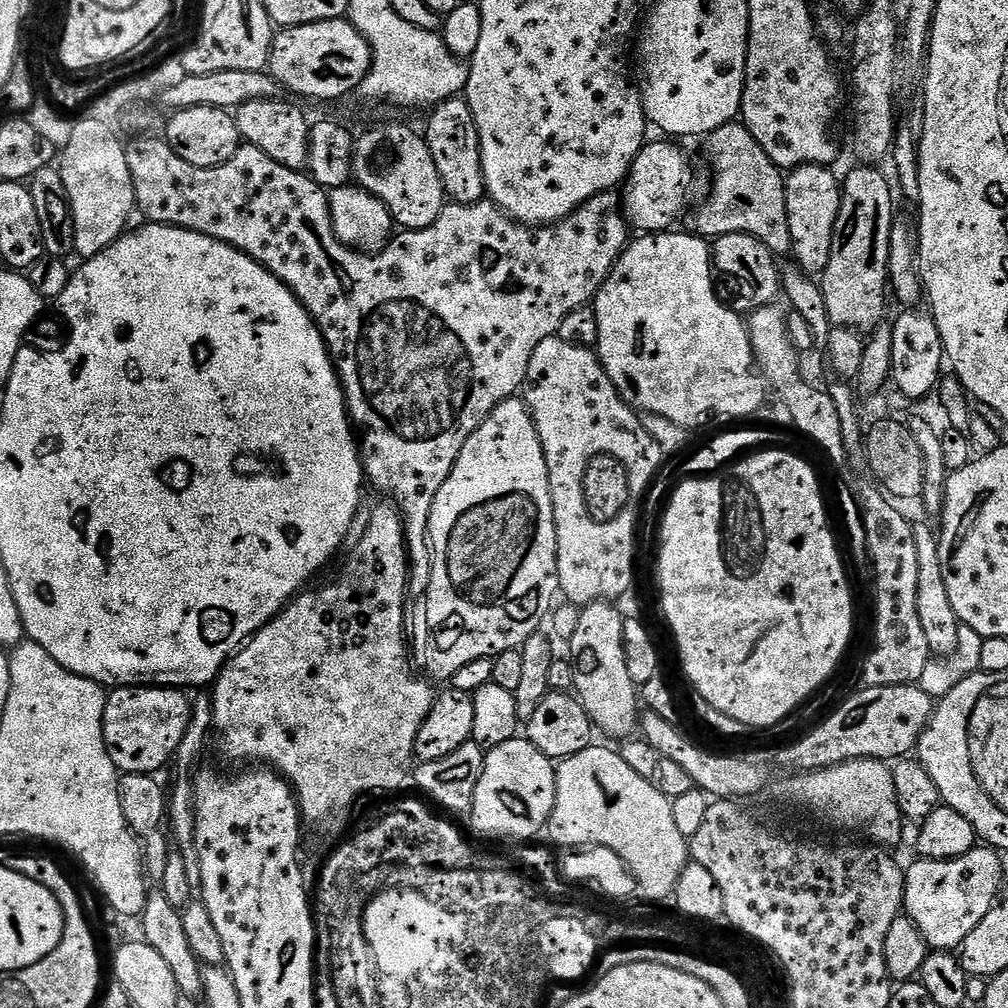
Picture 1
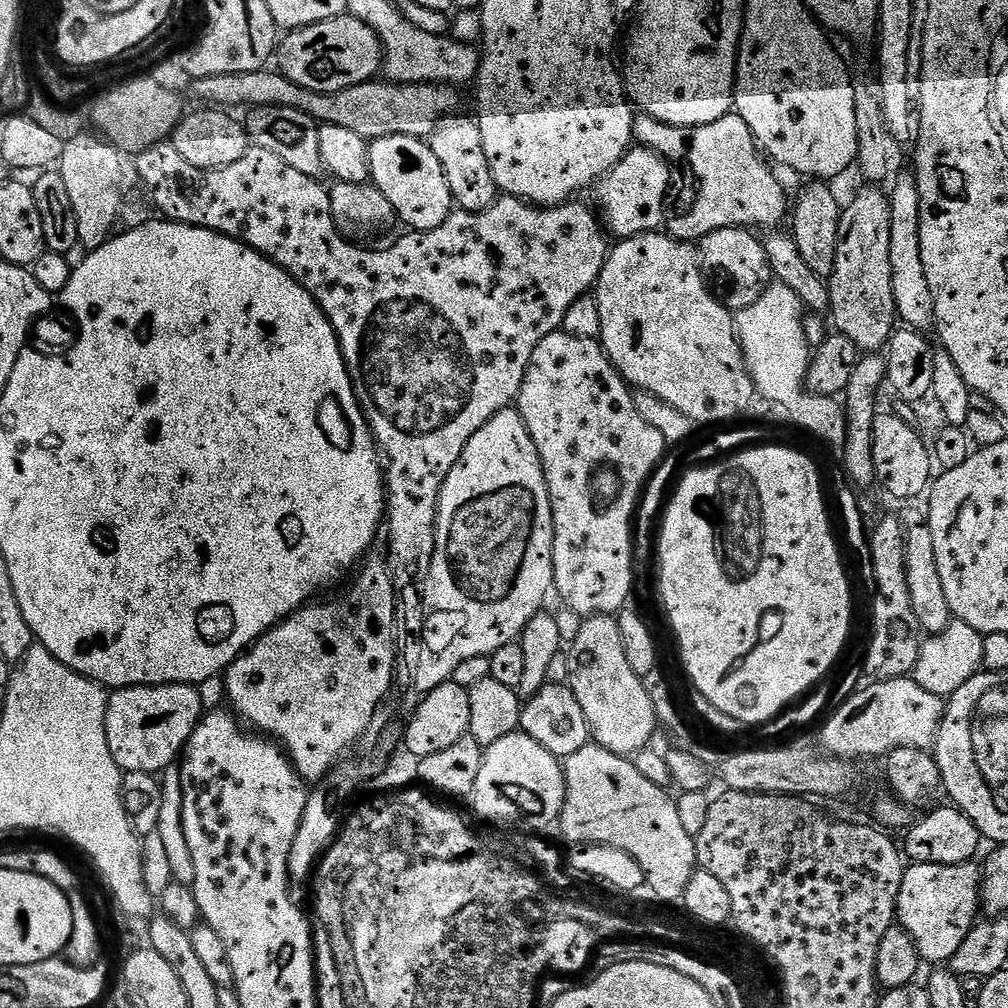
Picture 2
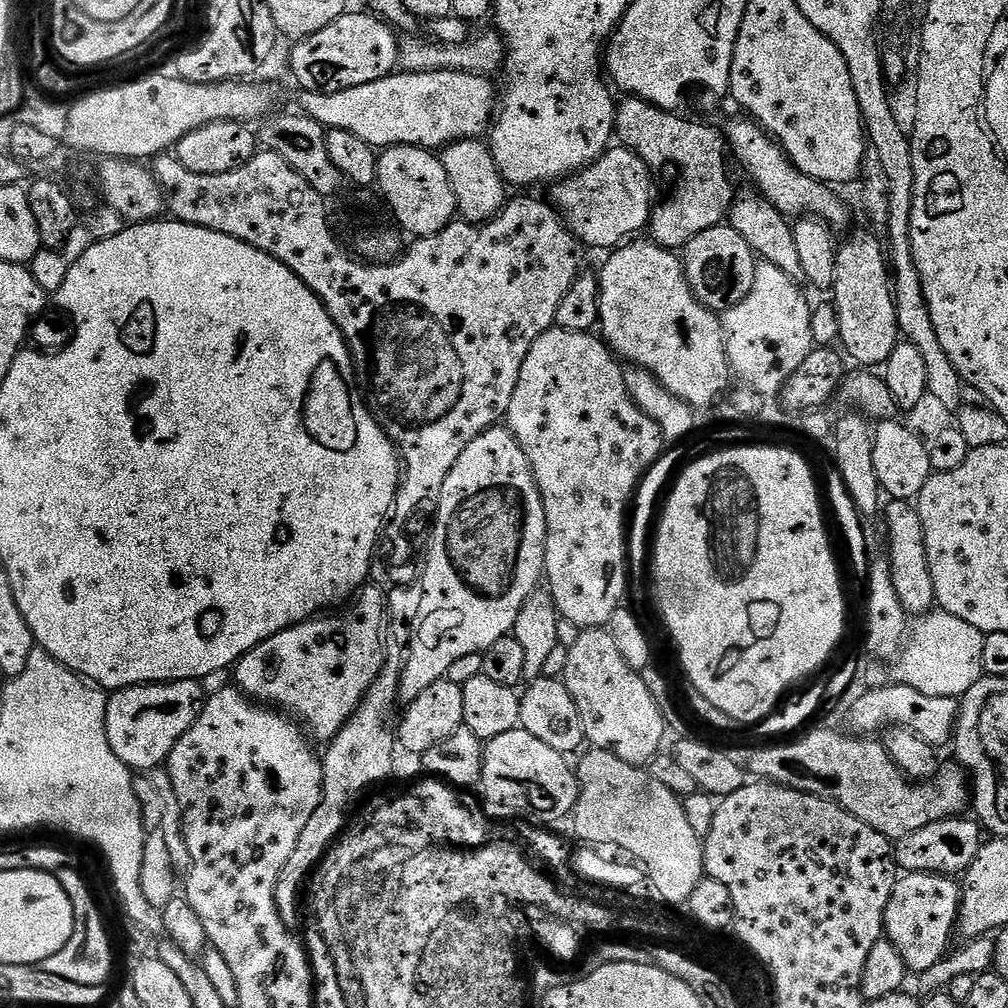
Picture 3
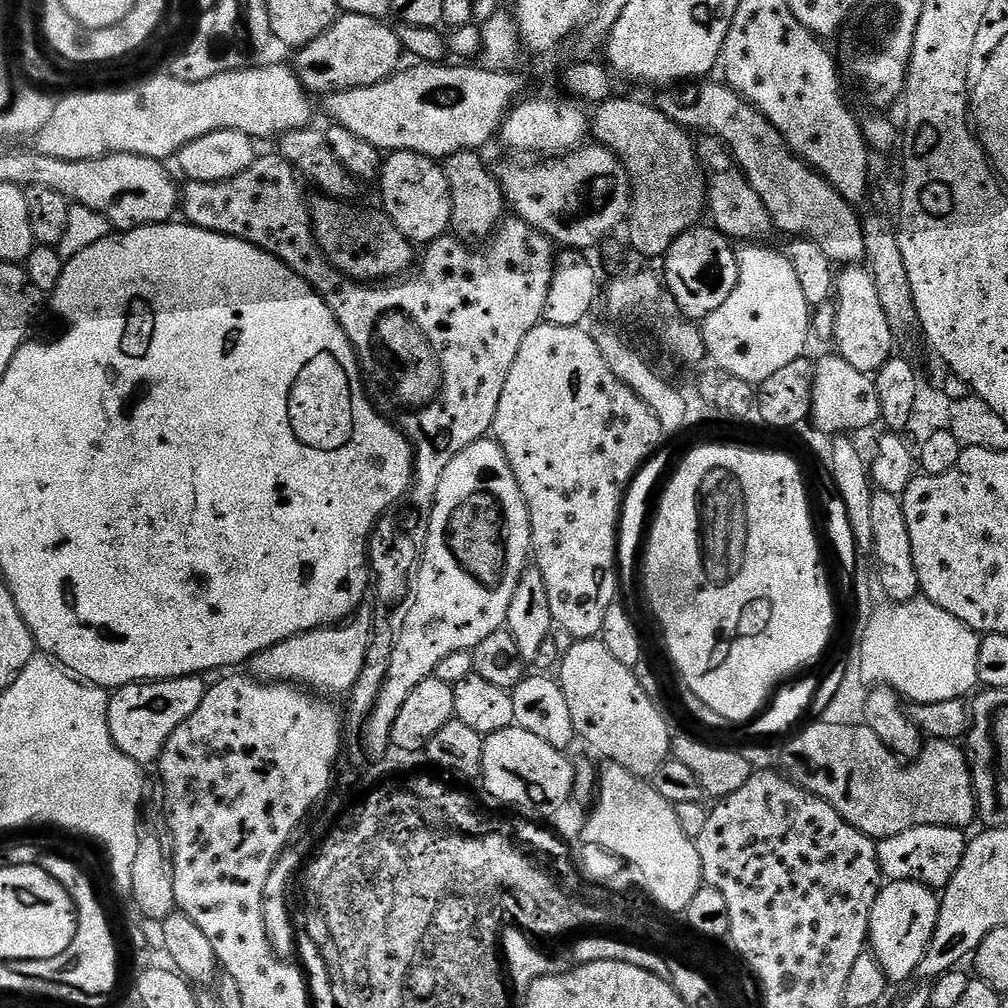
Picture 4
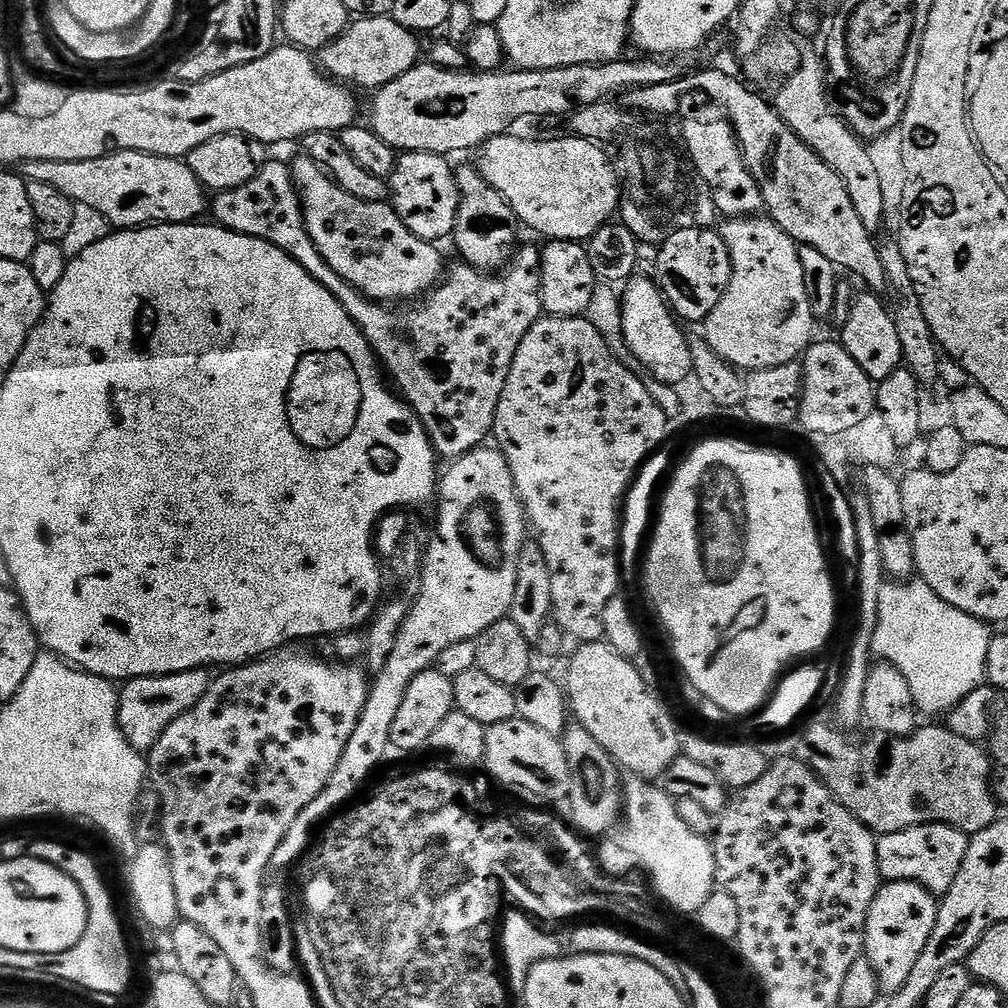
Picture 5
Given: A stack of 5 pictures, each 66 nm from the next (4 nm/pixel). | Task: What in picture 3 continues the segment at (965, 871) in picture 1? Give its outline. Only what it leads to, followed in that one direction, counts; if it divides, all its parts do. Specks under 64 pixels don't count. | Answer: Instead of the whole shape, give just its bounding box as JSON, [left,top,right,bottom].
[884,872,961,974]

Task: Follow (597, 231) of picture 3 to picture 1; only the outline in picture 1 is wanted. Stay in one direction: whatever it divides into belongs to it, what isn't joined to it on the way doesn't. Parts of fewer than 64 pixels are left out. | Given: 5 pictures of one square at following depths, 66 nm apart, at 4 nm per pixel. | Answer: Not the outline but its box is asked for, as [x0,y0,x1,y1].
[622,139,696,234]

